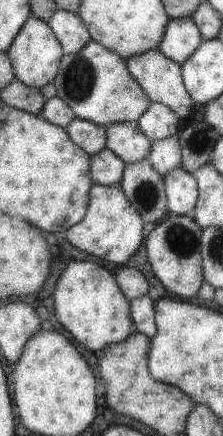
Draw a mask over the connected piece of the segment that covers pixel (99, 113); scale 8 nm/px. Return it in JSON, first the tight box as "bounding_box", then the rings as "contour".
{"bounding_box":[52,39,151,126],"contour":[[[92,39],[82,50],[63,55],[60,69],[52,83],[55,85],[56,96],[74,111],[77,118],[91,120],[101,126],[136,122],[151,105],[148,95],[131,77],[127,61],[117,52]]]}

